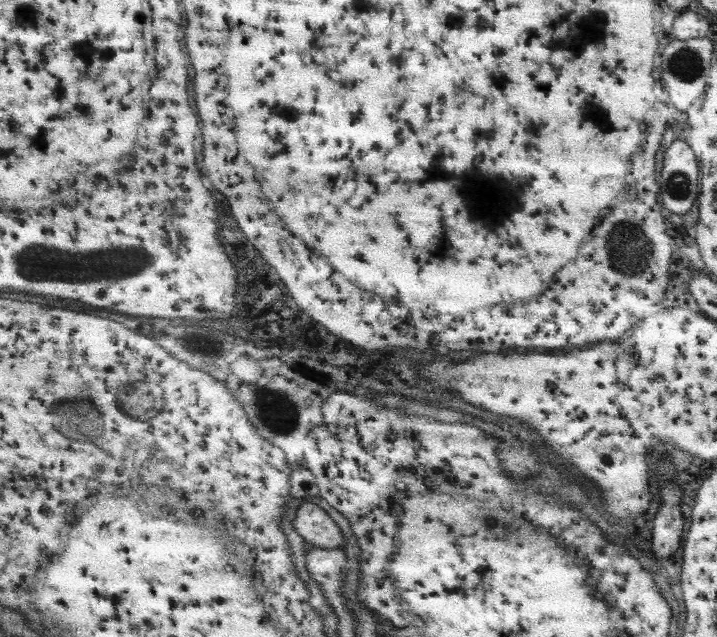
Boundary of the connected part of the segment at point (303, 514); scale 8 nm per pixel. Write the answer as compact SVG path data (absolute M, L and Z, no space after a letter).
M303 504L295 518L295 530L311 544L321 548L341 548L343 532L329 514L317 504Z

